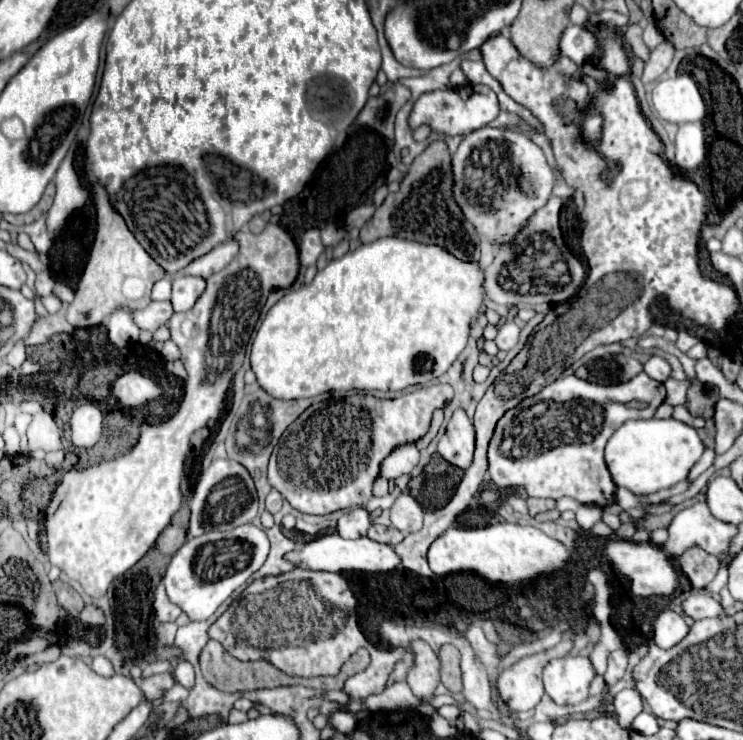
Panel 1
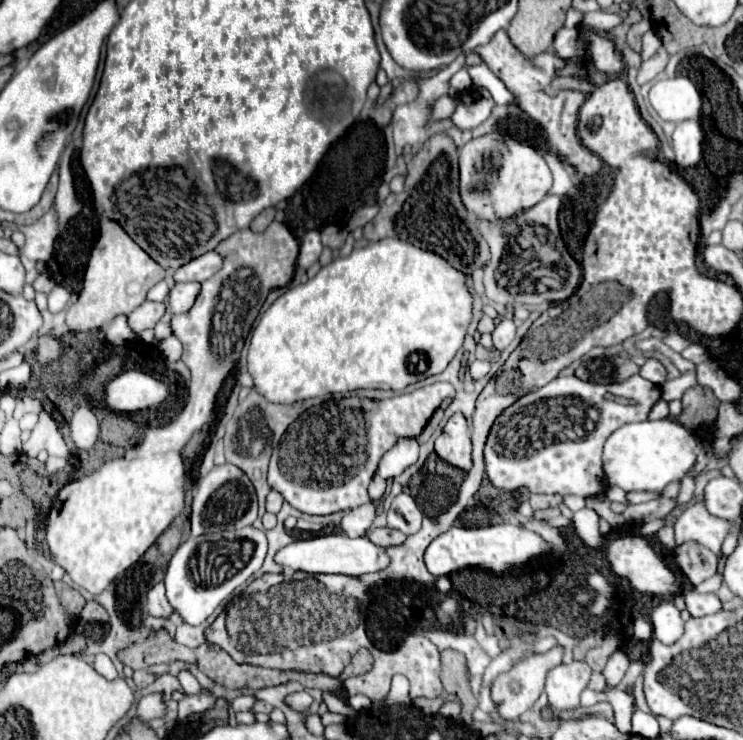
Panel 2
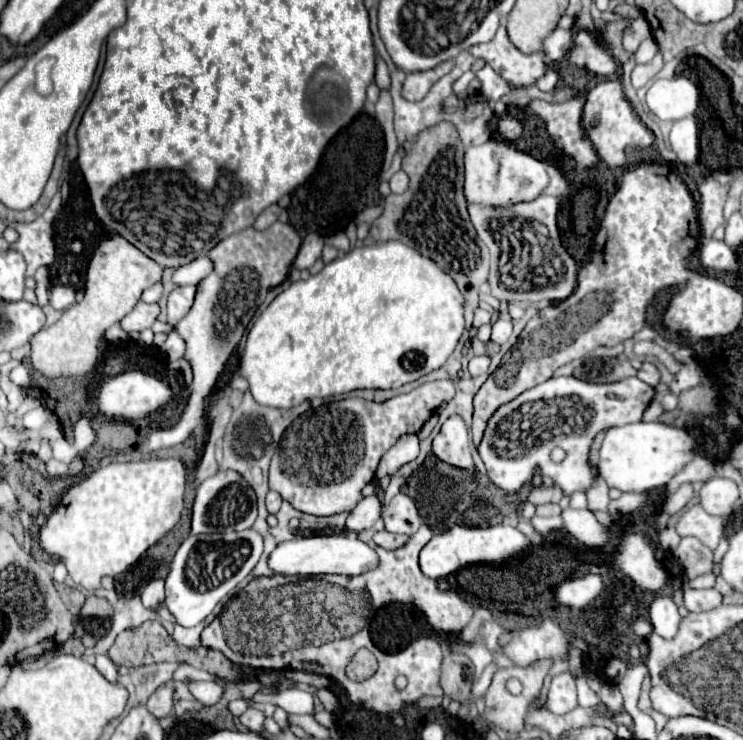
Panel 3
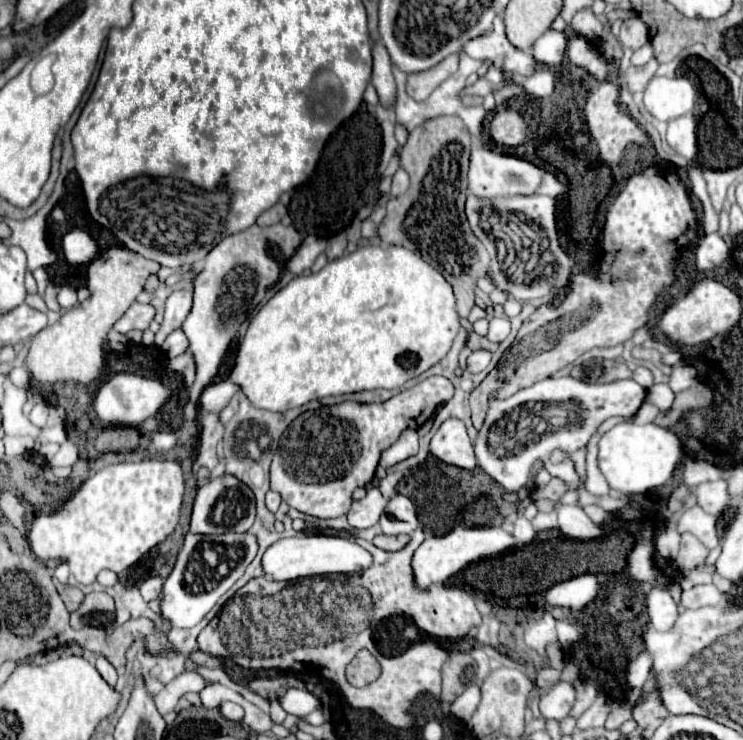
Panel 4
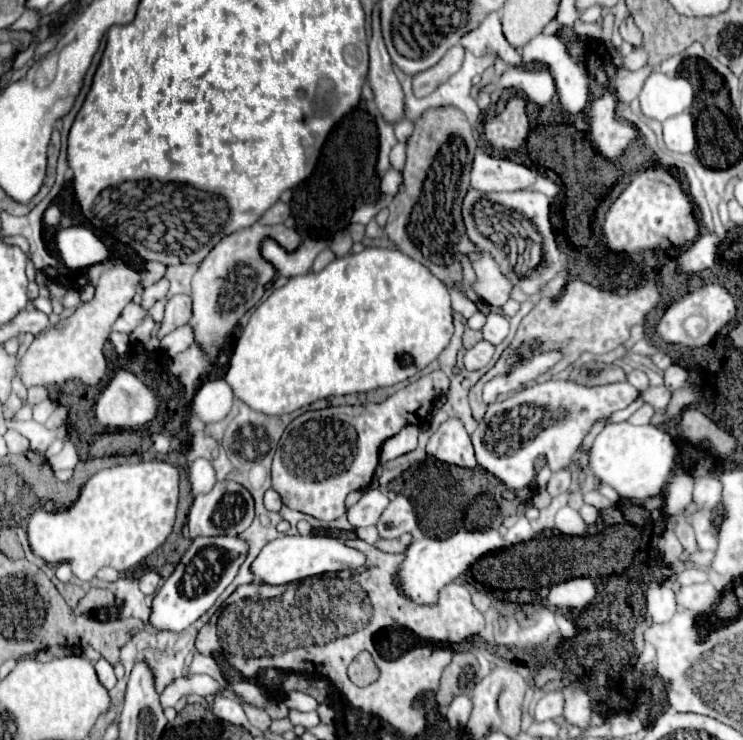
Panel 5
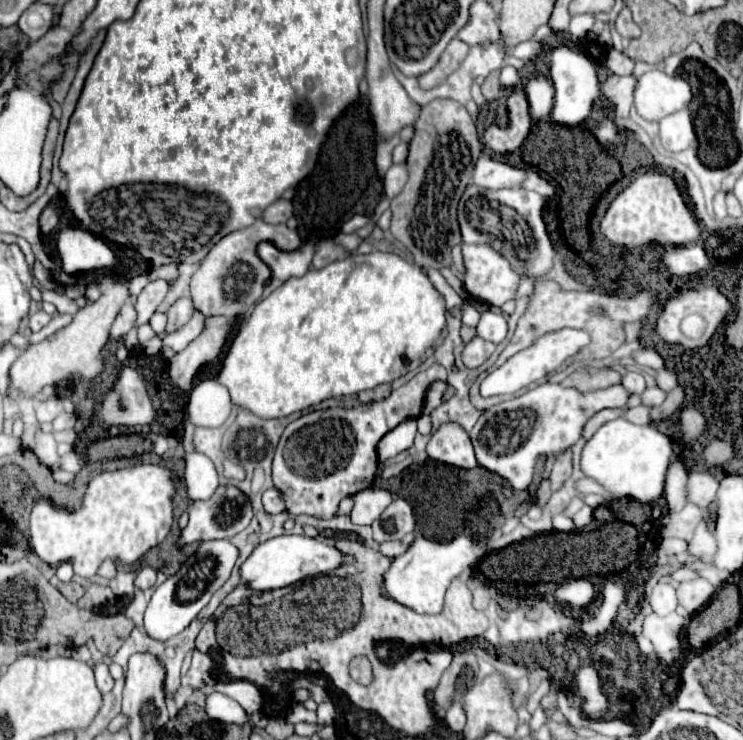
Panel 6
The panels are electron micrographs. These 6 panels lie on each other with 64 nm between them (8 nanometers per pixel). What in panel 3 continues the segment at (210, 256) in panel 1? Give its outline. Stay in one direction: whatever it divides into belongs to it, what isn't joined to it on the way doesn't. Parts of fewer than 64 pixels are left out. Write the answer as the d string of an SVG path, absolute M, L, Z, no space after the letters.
M200 256L196 260L192 260L186 266L180 266L174 276L172 282L176 286L184 286L184 284L198 284L204 276L208 276L208 272L212 272L212 264L208 264L206 256Z

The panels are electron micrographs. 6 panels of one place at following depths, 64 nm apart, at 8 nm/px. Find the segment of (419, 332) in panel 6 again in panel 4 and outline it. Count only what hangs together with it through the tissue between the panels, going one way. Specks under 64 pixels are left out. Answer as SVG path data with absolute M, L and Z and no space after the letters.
M362 246L352 254L344 254L342 258L328 262L316 274L296 276L258 310L258 314L248 324L244 340L238 346L236 362L230 372L230 380L240 386L240 390L246 394L252 406L264 408L270 412L286 412L286 410L304 406L310 400L318 400L324 396L342 396L342 394L352 394L352 392L376 390L376 388L400 388L404 382L420 376L422 372L426 372L430 366L434 366L446 356L446 352L450 350L458 334L458 328L460 328L460 318L456 312L456 298L454 298L452 286L430 264L420 260L416 252L408 252L406 248L400 248L400 246Z

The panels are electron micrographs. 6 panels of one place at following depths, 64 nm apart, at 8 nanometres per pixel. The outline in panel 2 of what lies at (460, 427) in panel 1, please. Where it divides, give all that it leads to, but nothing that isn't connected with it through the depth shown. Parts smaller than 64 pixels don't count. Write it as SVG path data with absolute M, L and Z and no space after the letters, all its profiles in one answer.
M458 412L454 414L444 432L434 442L434 452L448 464L470 470L472 468L472 444L470 444L470 428L466 418Z

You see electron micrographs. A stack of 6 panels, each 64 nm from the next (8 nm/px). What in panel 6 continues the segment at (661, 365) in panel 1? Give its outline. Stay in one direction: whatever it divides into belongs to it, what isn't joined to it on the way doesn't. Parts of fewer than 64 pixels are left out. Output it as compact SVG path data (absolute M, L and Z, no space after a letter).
M628 372L628 374L622 376L622 386L626 388L626 392L630 396L634 396L634 394L642 394L644 392L646 380L644 380L644 376L640 372Z

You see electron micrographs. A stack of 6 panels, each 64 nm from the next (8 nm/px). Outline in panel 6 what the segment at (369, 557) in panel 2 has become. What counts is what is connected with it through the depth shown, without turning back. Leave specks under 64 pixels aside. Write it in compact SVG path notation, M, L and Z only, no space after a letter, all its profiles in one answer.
M284 534L284 536L276 536L272 540L262 542L260 546L256 546L252 550L252 554L248 556L248 560L240 566L240 578L246 588L254 590L256 594L262 594L268 590L290 586L290 582L294 584L294 582L304 580L308 576L326 574L344 562L348 562L348 556L344 556L340 550L336 550L328 542L314 540L308 536Z

